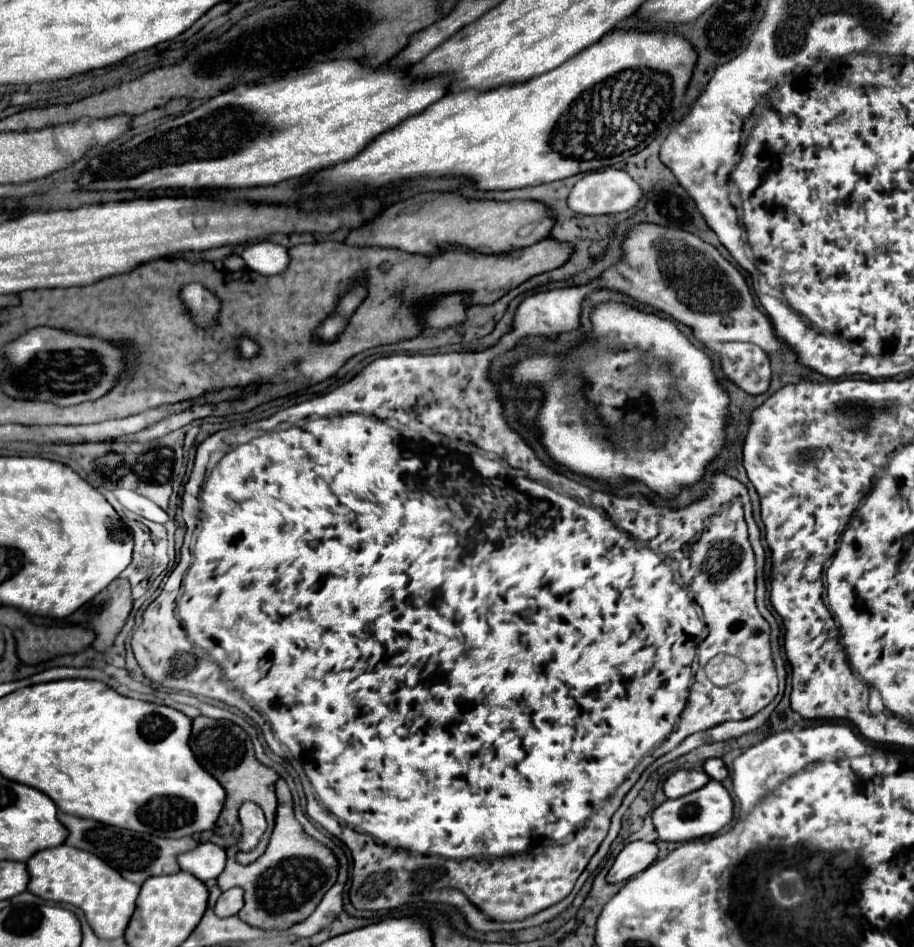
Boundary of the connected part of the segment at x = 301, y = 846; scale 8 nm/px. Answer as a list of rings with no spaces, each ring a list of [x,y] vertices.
[[[285,779],[275,785],[277,793],[277,819],[267,851],[249,865],[239,865],[235,861],[233,847],[227,849],[227,865],[217,877],[219,889],[227,891],[231,887],[241,887],[245,891],[245,907],[239,911],[239,919],[251,927],[259,929],[289,929],[295,923],[307,919],[315,907],[321,903],[323,895],[337,879],[339,863],[335,855],[311,839],[293,813],[293,799]]]

